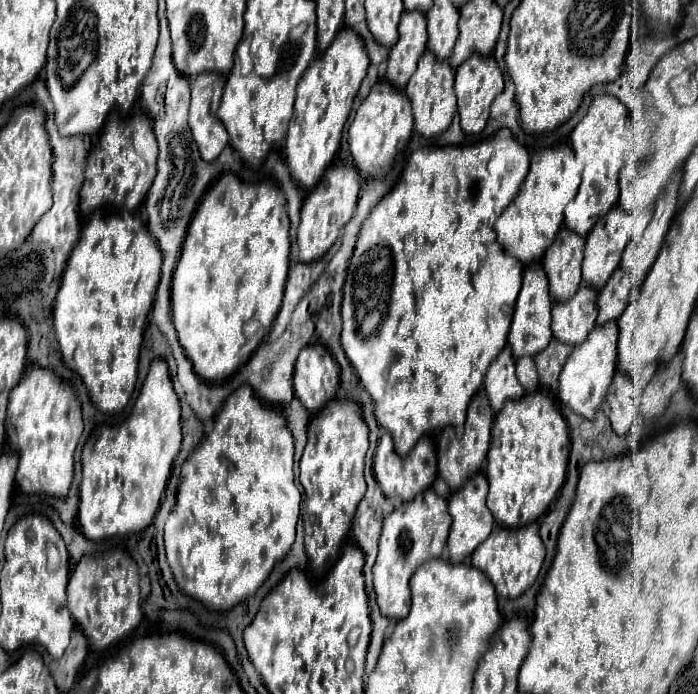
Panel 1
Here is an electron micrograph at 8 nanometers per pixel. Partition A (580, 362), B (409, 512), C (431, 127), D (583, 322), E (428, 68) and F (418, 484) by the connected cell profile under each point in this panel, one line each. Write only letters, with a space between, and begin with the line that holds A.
A
B
C E
D
F

